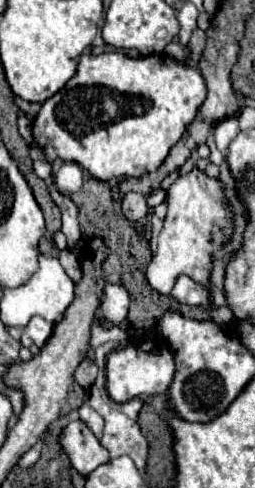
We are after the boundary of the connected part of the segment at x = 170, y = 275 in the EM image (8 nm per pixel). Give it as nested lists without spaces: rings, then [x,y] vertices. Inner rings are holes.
[[[193,168],[189,174],[179,176],[171,188],[167,190],[167,216],[165,226],[159,236],[157,252],[147,268],[149,284],[159,292],[167,294],[175,286],[175,278],[179,274],[191,276],[195,282],[207,286],[209,282],[209,254],[213,254],[221,242],[227,238],[231,230],[229,222],[229,206],[223,200],[223,186],[219,180],[211,178]]]

